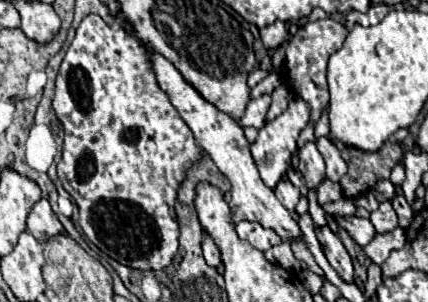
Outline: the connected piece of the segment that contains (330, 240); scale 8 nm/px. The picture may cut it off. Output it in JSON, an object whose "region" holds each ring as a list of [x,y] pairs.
{"region":[[[321,228],[315,230],[319,242],[327,248],[325,256],[329,260],[329,264],[337,270],[337,274],[343,278],[343,282],[353,282],[353,264],[351,264],[351,256],[347,254],[345,246],[341,244],[341,240],[329,230],[329,228]]]}

